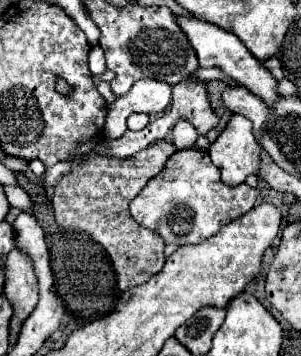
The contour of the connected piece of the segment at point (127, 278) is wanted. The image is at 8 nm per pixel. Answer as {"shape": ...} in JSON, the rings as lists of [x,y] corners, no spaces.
{"shape":[[[155,142],[141,150],[139,154],[131,158],[107,158],[107,156],[91,156],[87,158],[81,168],[69,172],[63,176],[53,194],[53,208],[55,208],[55,220],[61,228],[67,232],[87,234],[95,242],[99,242],[111,262],[113,270],[117,274],[117,286],[121,290],[129,290],[135,286],[141,286],[151,276],[159,274],[165,264],[163,254],[163,240],[157,232],[137,224],[129,212],[129,202],[139,194],[139,190],[155,176],[167,158],[177,148],[169,142]]]}

